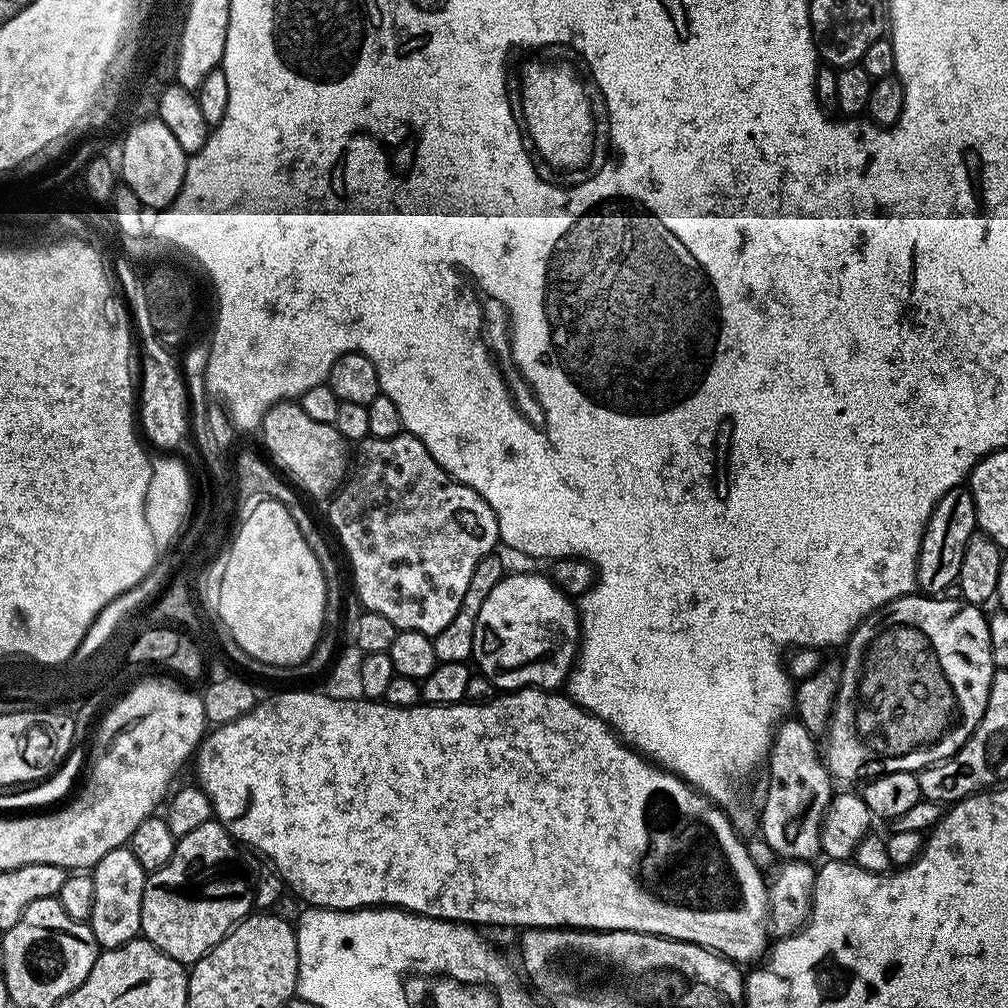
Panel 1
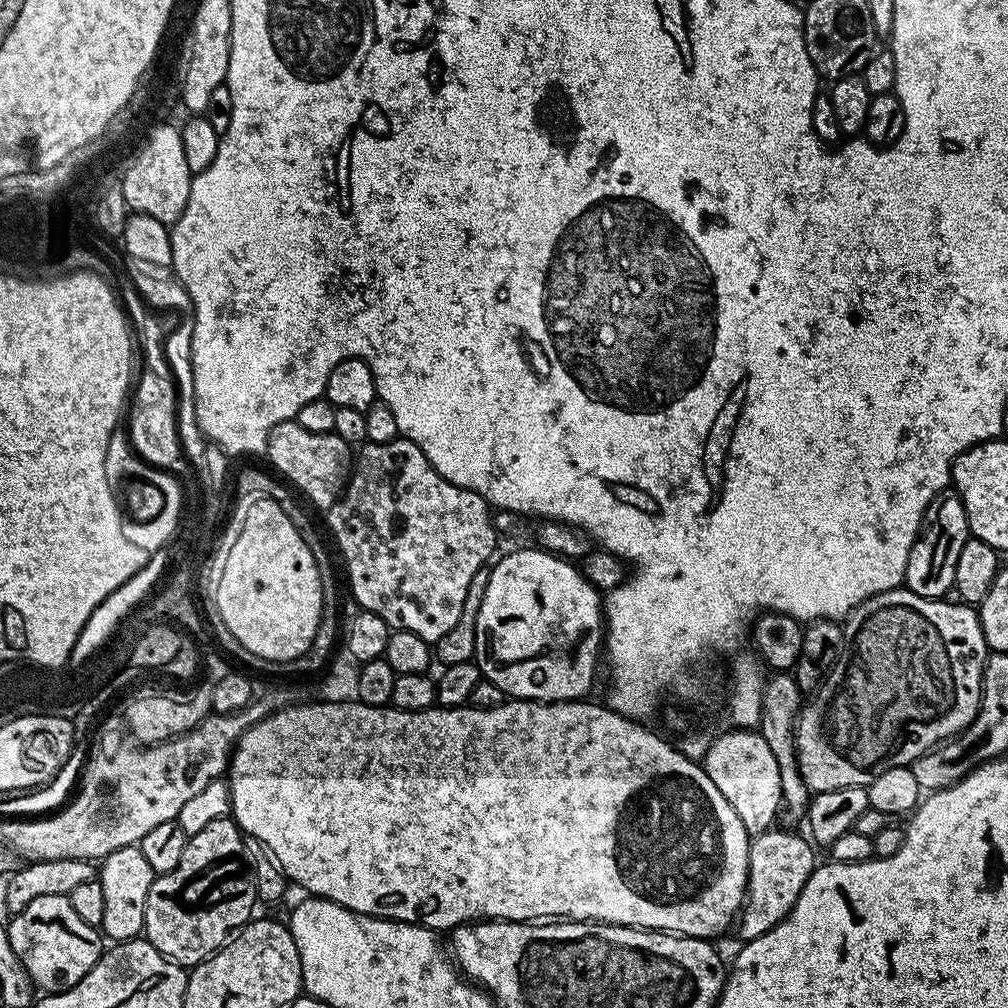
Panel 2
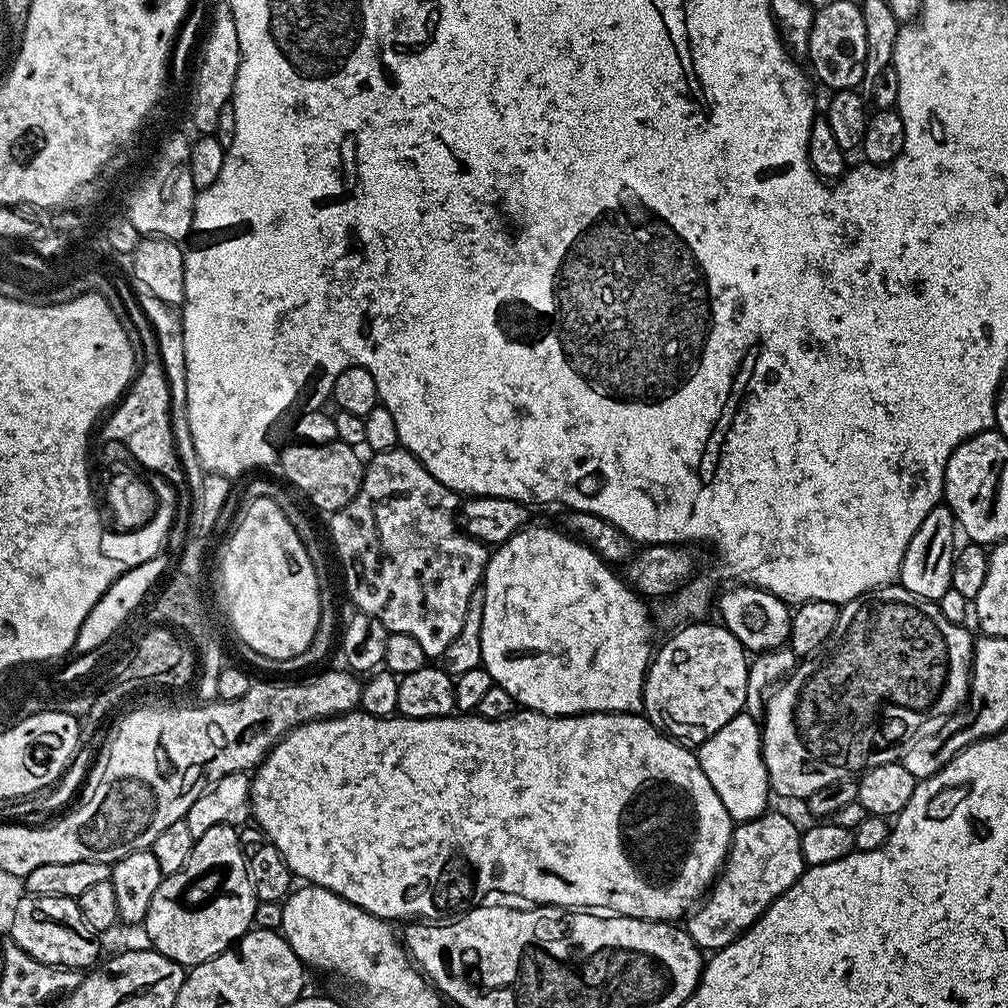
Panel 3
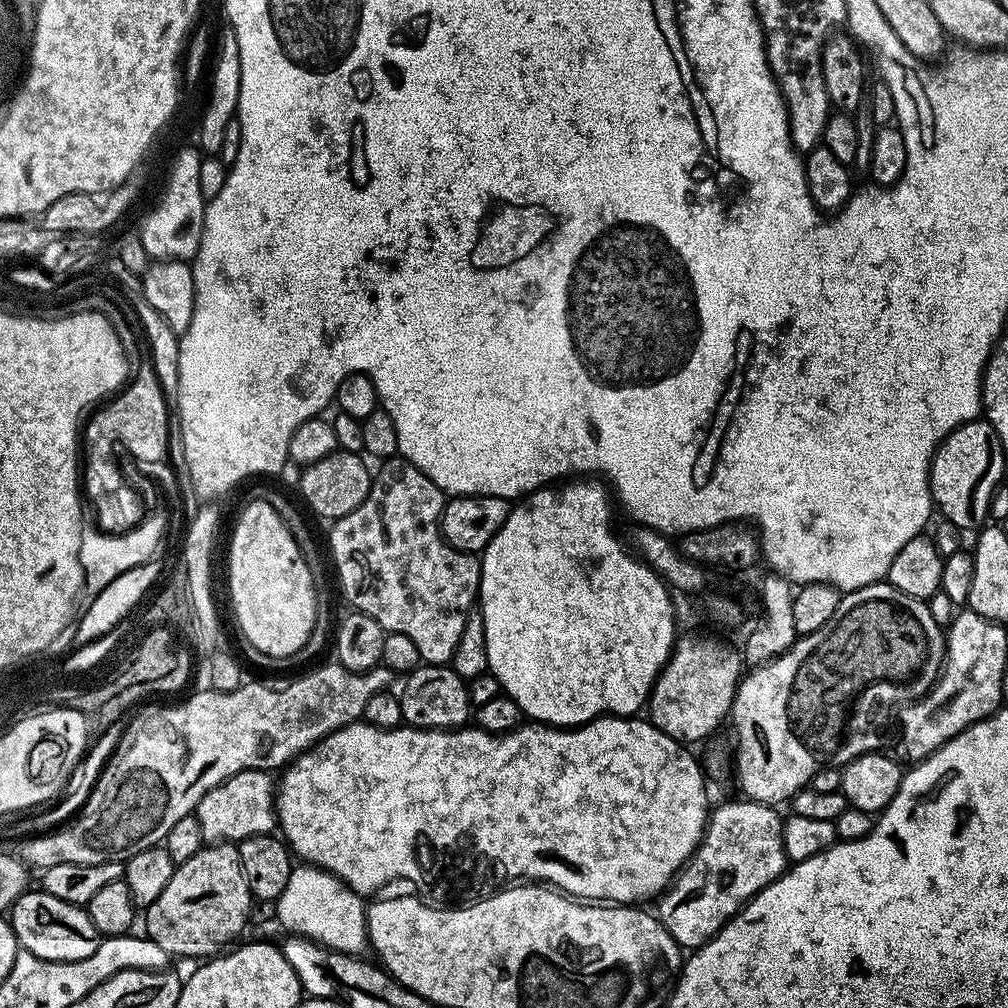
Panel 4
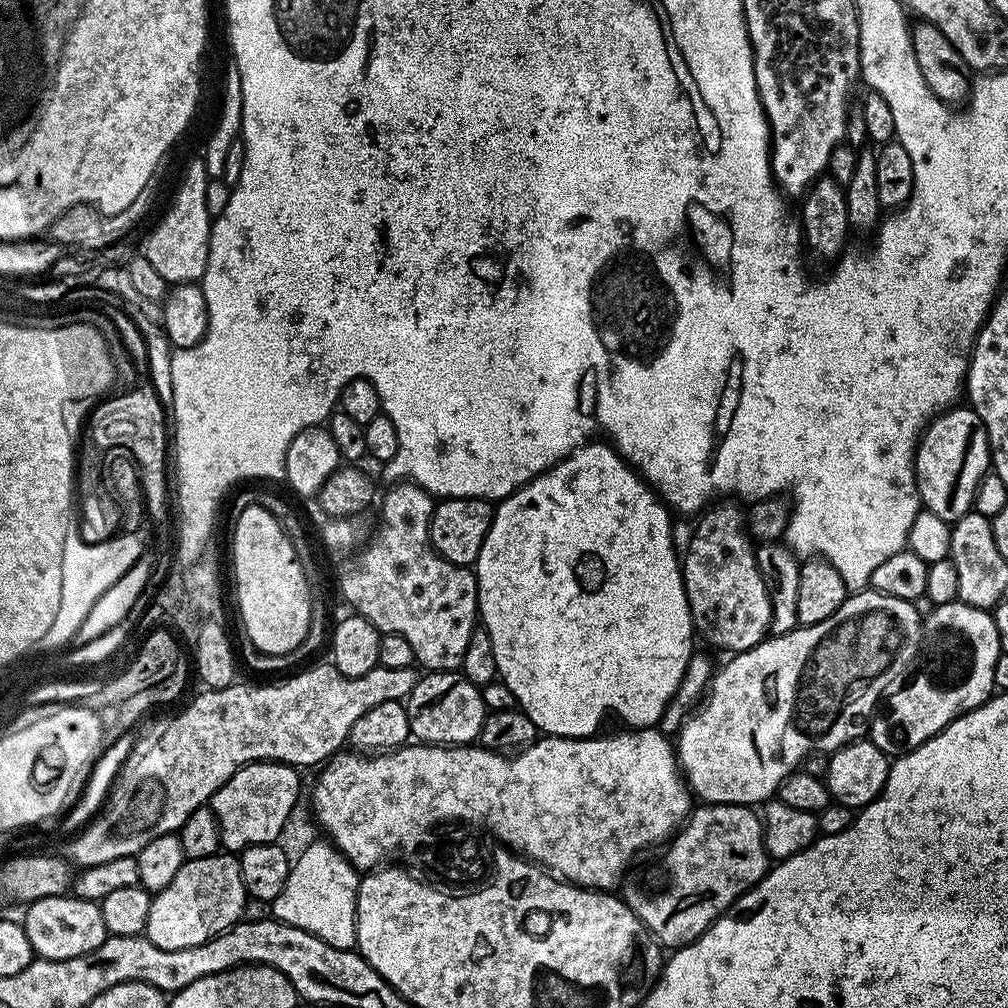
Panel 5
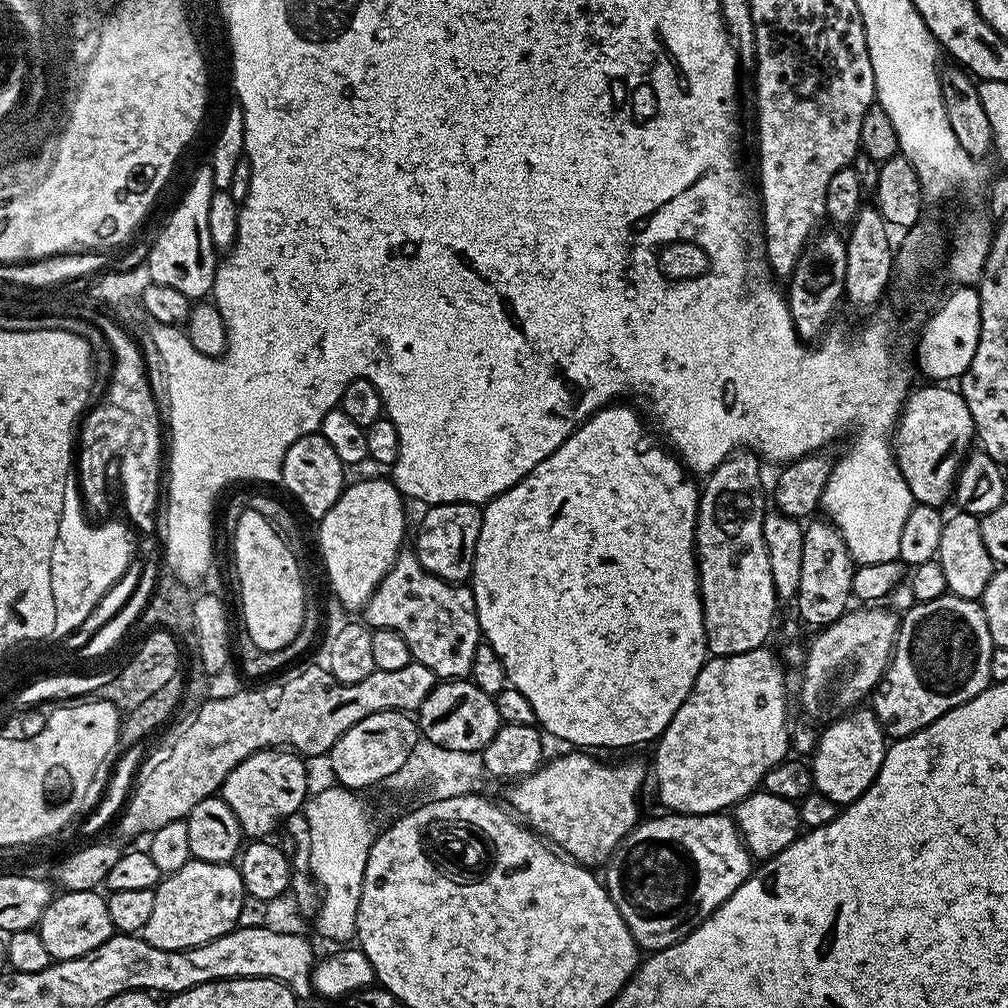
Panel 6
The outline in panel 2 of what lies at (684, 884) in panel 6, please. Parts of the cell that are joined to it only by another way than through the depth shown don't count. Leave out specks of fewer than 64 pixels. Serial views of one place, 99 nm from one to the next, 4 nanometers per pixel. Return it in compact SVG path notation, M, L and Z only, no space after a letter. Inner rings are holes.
M779 826L761 836L751 837L748 846L748 889L744 891L744 902L740 905L738 919L734 924L734 932L741 936L741 941L747 942L774 930L774 926L778 926L778 922L782 922L790 914L794 902L798 902L802 886L806 886L810 874L818 866L817 849L804 836L803 838L796 832L783 832Z

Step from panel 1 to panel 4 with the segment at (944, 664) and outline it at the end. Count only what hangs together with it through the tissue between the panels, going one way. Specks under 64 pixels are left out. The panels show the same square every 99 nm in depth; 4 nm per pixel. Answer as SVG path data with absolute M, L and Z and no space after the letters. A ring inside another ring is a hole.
M887 582L878 584L867 584L864 588L859 588L853 592L846 592L841 595L838 610L834 610L834 618L822 626L822 630L812 632L808 636L800 636L790 646L788 652L783 652L778 659L772 660L768 664L763 664L761 668L751 669L741 679L737 686L736 696L730 713L730 723L736 731L736 758L734 754L734 772L740 779L740 788L745 797L749 800L757 800L760 804L771 804L780 806L780 803L791 801L793 796L797 796L801 790L811 785L817 771L820 768L840 768L849 764L854 758L864 756L868 752L877 751L880 745L880 731L884 728L884 715L897 706L903 706L911 701L919 700L932 689L937 678L940 676L940 669L944 666L946 655L946 632L938 621L932 617L929 605L923 600L915 600L912 596L907 596L902 590L892 587Z

